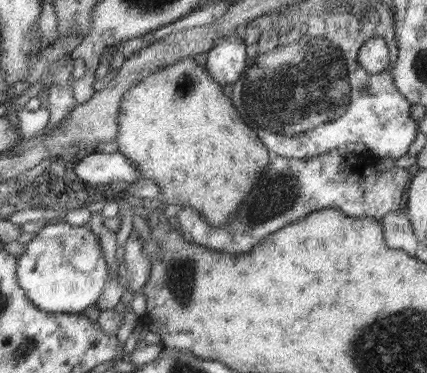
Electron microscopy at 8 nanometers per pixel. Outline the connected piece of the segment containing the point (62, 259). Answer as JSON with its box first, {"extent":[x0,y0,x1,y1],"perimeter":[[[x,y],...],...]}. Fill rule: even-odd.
{"extent":[16,223,110,314],"perimeter":[[[69,223],[43,226],[41,231],[26,243],[25,253],[16,258],[16,273],[21,290],[25,292],[31,304],[47,312],[75,314],[87,311],[91,304],[95,304],[107,282],[110,274],[100,238],[88,227],[75,227]]]}

